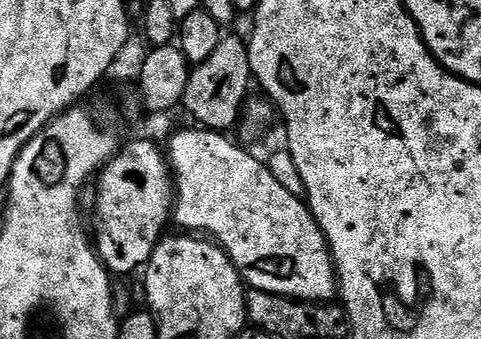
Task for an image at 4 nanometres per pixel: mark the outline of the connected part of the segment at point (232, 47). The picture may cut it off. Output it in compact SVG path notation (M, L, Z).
M224 35L213 54L200 64L194 65L191 77L185 86L182 107L192 116L196 125L204 129L226 133L240 123L243 105L249 99L253 88L251 63L247 53L247 40L244 37Z

